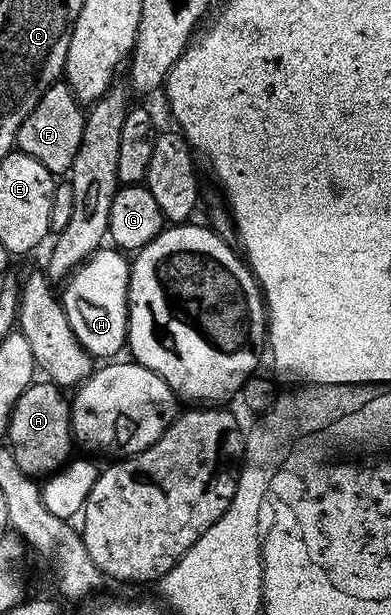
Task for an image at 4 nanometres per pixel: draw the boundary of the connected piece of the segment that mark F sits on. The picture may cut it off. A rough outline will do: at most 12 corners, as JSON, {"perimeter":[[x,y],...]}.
{"perimeter":[[66,83],[41,95],[17,138],[53,174],[81,147],[84,116]]}

